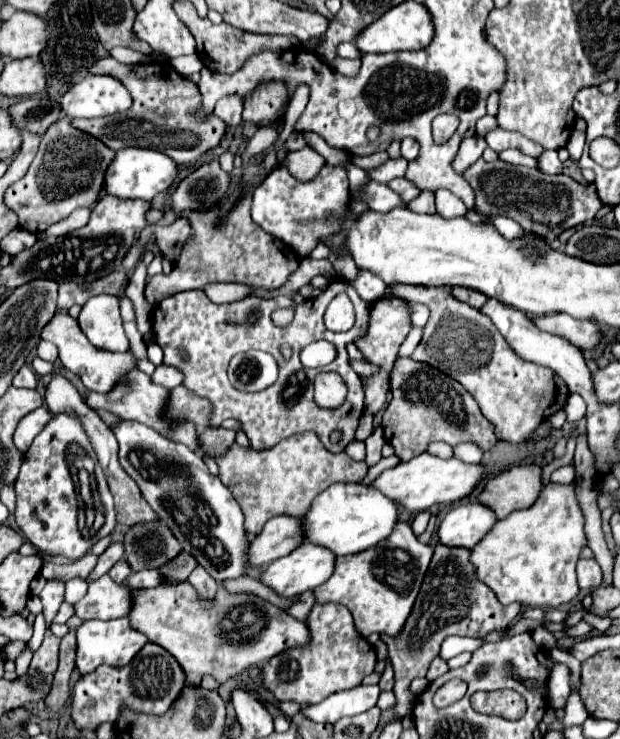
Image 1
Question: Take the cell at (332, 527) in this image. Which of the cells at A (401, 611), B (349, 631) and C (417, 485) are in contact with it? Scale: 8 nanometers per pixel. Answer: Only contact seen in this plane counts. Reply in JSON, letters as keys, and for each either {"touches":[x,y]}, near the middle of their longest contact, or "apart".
{"A":{"touches":[371,547]},"B":"apart","C":{"touches":[385,496]}}

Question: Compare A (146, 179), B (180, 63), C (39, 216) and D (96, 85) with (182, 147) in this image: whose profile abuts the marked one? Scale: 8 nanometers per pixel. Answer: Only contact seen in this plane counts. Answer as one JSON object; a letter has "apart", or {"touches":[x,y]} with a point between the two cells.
{"A":{"touches":[152,149]},"B":{"touches":[177,70]},"C":{"touches":[91,136]},"D":{"touches":[111,113]}}

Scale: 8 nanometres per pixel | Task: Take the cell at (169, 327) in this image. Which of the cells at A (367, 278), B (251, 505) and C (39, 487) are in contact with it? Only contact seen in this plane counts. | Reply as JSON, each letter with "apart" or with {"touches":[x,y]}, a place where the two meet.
{"A":{"touches":[359,294]},"B":{"touches":[299,433]},"C":"apart"}

